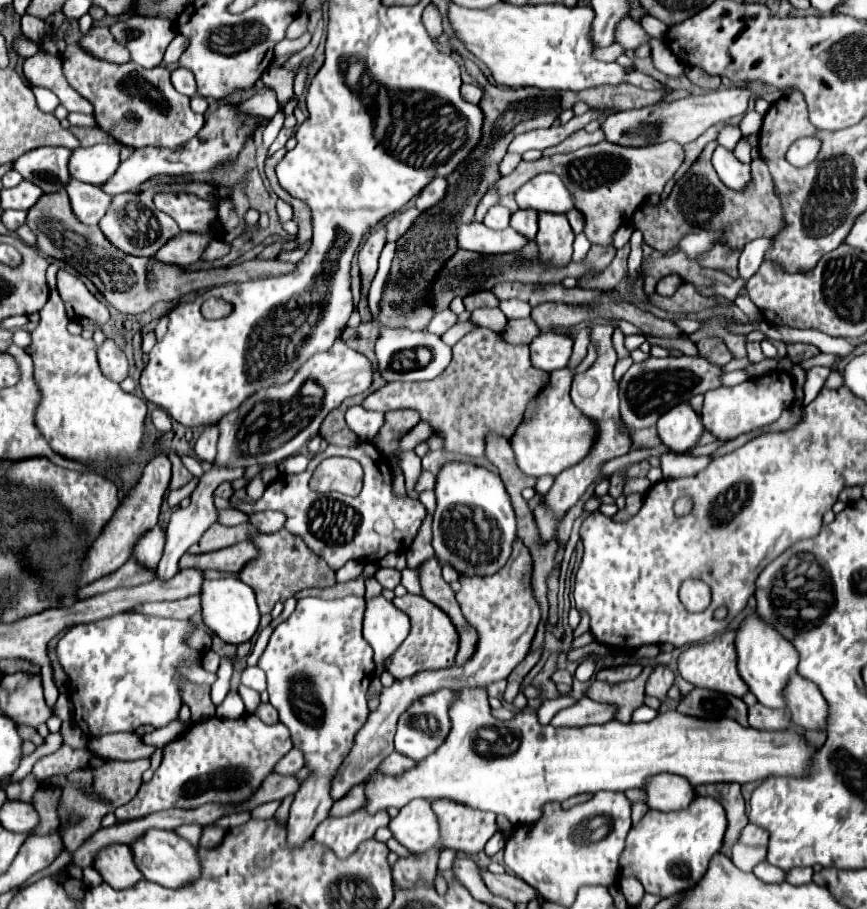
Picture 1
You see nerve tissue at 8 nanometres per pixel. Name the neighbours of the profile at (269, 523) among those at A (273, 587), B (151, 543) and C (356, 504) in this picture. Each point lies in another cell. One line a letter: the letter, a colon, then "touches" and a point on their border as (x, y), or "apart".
A: touches (271, 533)
B: apart
C: touches (273, 509)

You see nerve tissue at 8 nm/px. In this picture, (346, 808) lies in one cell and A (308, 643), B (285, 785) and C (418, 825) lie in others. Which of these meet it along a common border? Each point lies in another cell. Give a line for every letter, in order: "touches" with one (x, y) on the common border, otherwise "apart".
A: touches (329, 809)
B: apart
C: apart

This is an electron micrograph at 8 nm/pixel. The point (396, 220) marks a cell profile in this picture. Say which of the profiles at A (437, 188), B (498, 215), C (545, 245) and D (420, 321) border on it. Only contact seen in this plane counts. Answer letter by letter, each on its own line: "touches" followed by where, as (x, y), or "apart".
A: touches (416, 208)
B: apart
C: apart
D: touches (410, 227)

